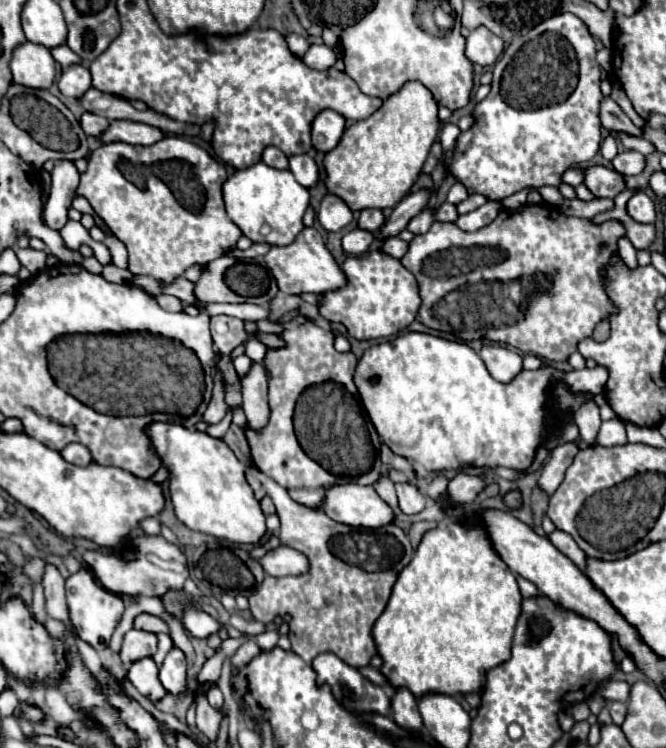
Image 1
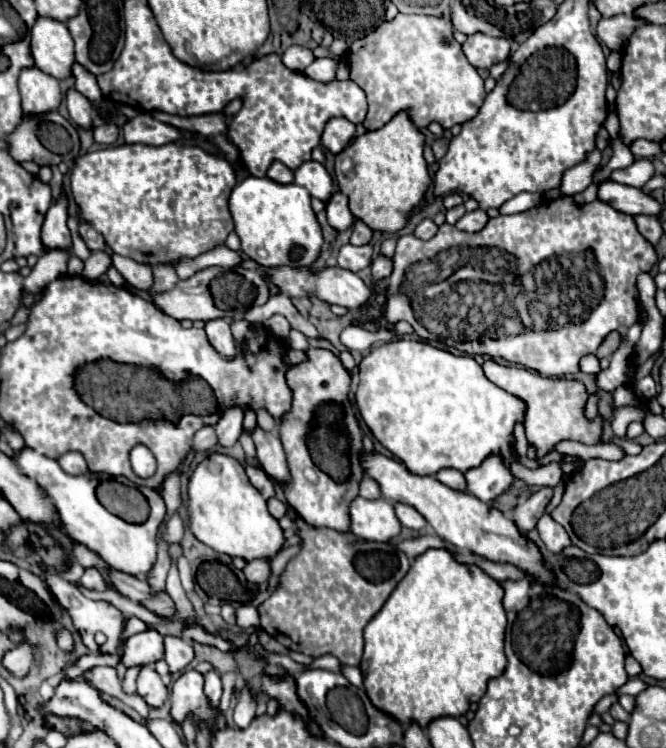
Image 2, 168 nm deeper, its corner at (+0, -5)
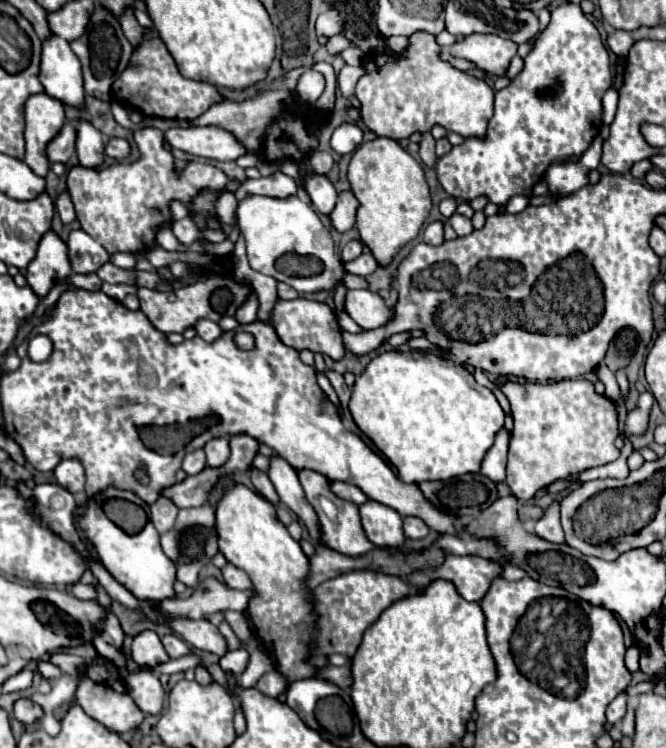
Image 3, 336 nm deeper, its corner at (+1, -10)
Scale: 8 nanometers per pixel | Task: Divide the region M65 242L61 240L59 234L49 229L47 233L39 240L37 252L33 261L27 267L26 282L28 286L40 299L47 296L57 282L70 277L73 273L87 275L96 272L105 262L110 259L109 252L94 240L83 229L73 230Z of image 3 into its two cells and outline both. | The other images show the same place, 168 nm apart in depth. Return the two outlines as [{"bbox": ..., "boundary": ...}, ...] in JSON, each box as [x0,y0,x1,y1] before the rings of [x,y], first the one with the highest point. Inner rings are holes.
[{"bbox":[26,229,73,299],"boundary":[[[49,229],[39,240],[35,258],[26,269],[27,285],[43,299],[57,282],[73,274],[66,242]]]},{"bbox":[66,229,110,273],"boundary":[[[83,229],[73,230],[66,241],[72,273],[96,272],[110,259],[109,252]]]}]

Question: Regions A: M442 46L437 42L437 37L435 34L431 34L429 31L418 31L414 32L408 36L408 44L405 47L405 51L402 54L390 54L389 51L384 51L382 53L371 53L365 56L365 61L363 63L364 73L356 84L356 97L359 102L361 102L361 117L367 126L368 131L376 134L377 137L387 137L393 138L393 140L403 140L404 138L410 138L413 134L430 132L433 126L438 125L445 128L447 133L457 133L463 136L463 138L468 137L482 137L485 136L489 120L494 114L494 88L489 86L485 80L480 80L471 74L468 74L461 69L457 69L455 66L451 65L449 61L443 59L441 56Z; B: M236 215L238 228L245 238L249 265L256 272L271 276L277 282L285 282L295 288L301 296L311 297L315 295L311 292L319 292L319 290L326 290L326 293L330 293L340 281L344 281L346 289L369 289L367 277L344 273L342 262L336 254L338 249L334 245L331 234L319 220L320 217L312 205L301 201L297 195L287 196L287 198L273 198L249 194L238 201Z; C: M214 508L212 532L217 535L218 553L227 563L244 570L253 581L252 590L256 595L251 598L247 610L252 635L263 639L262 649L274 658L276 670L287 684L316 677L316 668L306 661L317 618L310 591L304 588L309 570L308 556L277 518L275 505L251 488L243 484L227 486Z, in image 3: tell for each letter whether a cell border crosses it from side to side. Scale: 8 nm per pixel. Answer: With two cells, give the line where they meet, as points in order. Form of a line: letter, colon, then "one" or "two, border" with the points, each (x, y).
A: one
B: one
C: one

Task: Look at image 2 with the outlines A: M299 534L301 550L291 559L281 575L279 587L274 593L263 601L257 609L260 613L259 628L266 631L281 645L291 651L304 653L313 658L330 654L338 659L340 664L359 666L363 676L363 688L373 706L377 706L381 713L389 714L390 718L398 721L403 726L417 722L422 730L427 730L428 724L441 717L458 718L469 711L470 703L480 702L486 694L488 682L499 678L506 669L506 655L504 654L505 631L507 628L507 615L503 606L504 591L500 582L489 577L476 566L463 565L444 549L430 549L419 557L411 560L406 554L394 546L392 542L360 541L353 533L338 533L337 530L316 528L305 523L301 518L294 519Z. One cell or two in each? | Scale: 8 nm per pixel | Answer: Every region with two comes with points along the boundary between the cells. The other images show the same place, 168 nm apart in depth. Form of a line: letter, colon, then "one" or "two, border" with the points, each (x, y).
A: two, border (412, 560), (408, 570), (387, 599), (365, 624), (362, 632), (363, 647), (359, 665)

